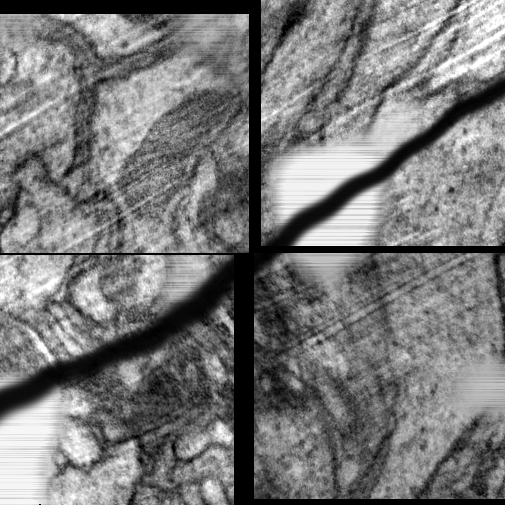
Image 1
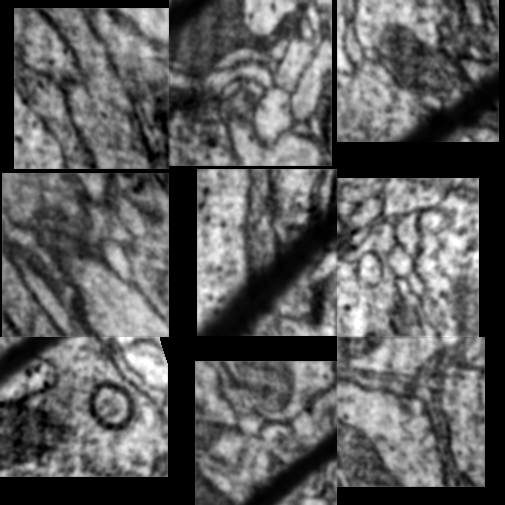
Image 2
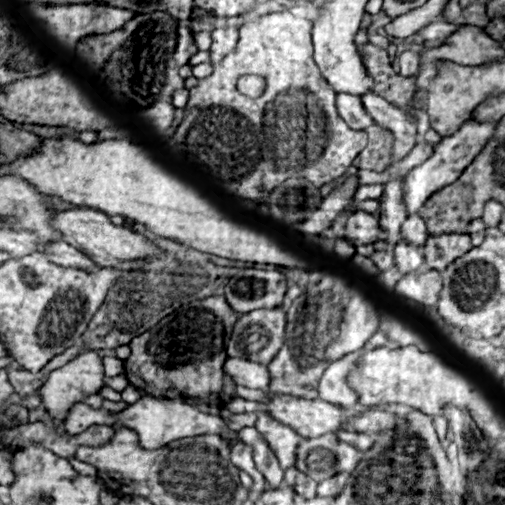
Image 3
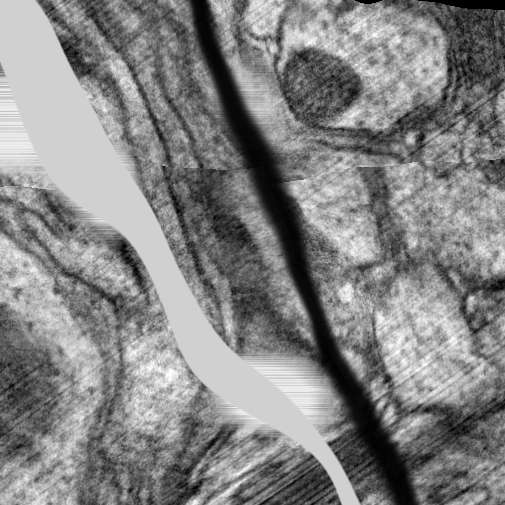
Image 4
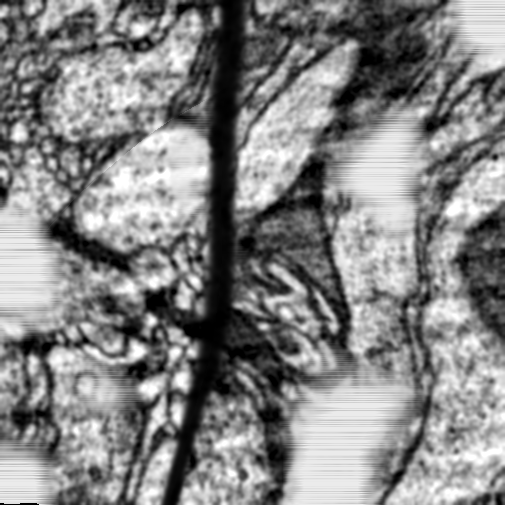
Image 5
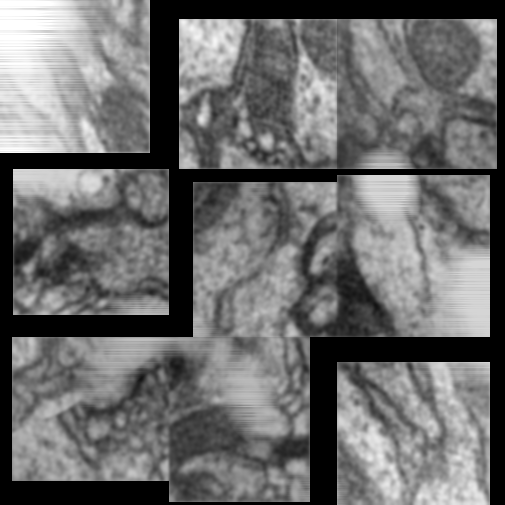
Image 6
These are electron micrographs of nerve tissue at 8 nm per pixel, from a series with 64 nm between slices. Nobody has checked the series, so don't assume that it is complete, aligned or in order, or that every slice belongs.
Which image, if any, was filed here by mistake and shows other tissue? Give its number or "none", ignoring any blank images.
3

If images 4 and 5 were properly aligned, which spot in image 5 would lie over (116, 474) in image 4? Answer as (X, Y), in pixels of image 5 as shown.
(405, 331)

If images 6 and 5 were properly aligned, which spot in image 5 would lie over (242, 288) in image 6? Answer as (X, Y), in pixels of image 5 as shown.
(398, 359)

